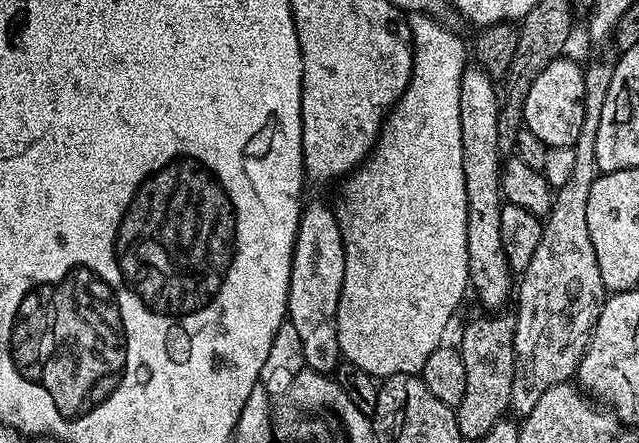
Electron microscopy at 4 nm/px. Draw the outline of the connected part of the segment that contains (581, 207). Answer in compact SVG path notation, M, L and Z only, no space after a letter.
M610 47L603 48L600 52L595 52L588 58L587 64L583 68L583 77L585 78L585 118L581 118L581 134L577 134L577 142L573 148L573 174L569 174L569 182L565 182L565 186L554 189L553 199L551 202L551 213L543 220L543 233L541 234L541 242L537 242L537 250L533 250L533 259L529 262L529 266L521 274L520 282L517 284L517 300L519 296L519 305L513 309L515 317L515 373L513 374L513 394L511 395L510 411L516 417L522 418L529 414L529 410L533 410L533 406L537 406L540 398L553 390L553 386L568 383L578 373L579 363L585 354L587 345L591 342L591 332L595 328L597 318L603 309L605 299L605 289L603 279L601 278L601 270L597 262L597 254L595 253L595 243L593 238L589 238L589 218L585 218L585 214L589 211L589 190L593 186L593 182L599 179L601 173L597 162L595 161L595 147L597 146L597 126L601 126L601 110L605 107L605 98L609 94L609 82L613 82L613 74L615 73L616 53Z

